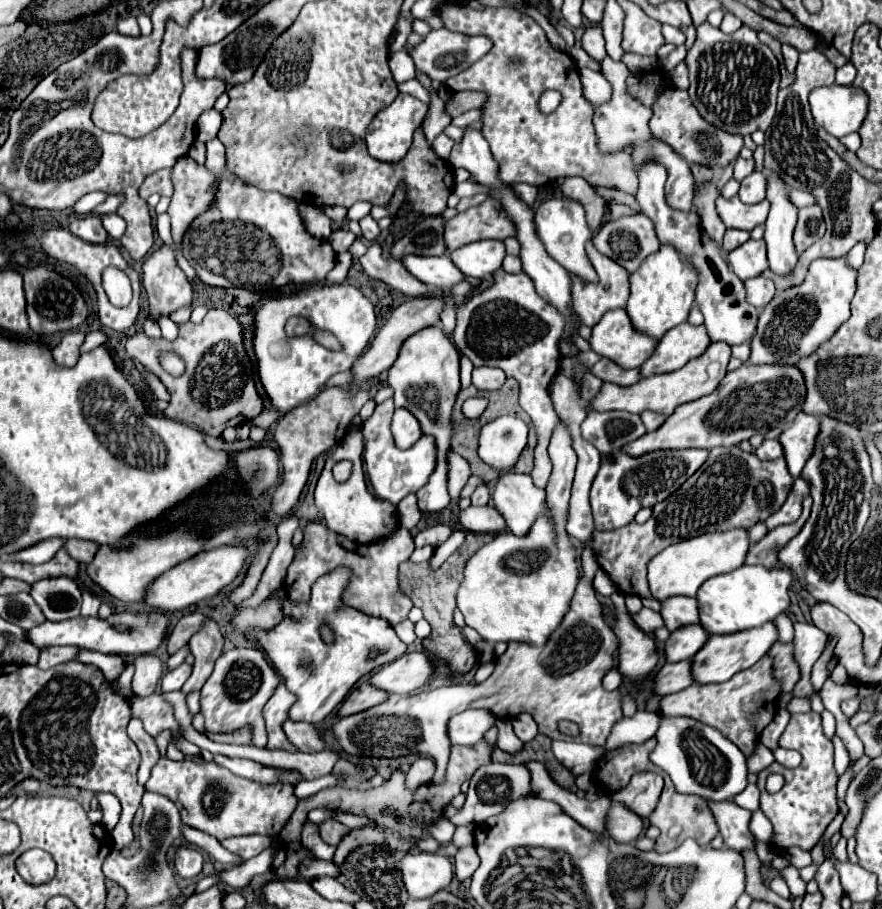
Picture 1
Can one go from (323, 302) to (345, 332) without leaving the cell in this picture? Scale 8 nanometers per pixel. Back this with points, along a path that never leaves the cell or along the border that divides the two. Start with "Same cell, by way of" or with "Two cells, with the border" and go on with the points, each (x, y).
Same cell, by way of (336, 317)

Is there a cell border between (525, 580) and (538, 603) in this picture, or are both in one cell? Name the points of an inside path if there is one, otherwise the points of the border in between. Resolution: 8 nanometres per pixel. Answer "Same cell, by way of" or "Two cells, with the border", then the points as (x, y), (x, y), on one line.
Same cell, by way of (537, 592)

